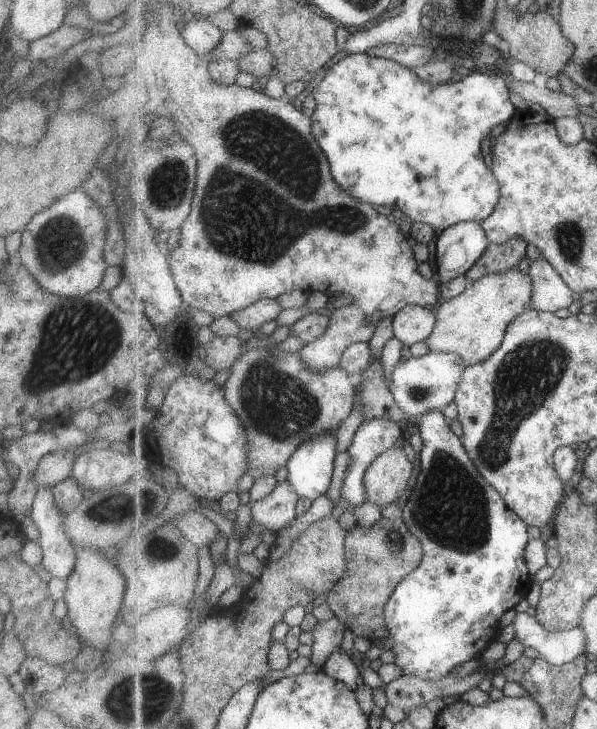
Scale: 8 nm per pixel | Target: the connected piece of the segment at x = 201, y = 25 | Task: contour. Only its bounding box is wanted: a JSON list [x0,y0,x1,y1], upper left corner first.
[182,16,224,56]

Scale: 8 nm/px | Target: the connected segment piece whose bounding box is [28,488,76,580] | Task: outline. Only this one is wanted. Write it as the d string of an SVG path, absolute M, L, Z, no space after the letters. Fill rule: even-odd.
M37 489L28 516L39 532L41 565L51 577L67 579L75 567L74 546L62 526L63 514L55 505L50 489Z

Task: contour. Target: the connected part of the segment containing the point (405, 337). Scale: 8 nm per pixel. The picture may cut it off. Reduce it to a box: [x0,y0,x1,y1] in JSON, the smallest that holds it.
[392,305,436,347]

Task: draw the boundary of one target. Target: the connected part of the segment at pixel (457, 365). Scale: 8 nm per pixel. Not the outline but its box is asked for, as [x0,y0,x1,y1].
[389,351,466,419]

